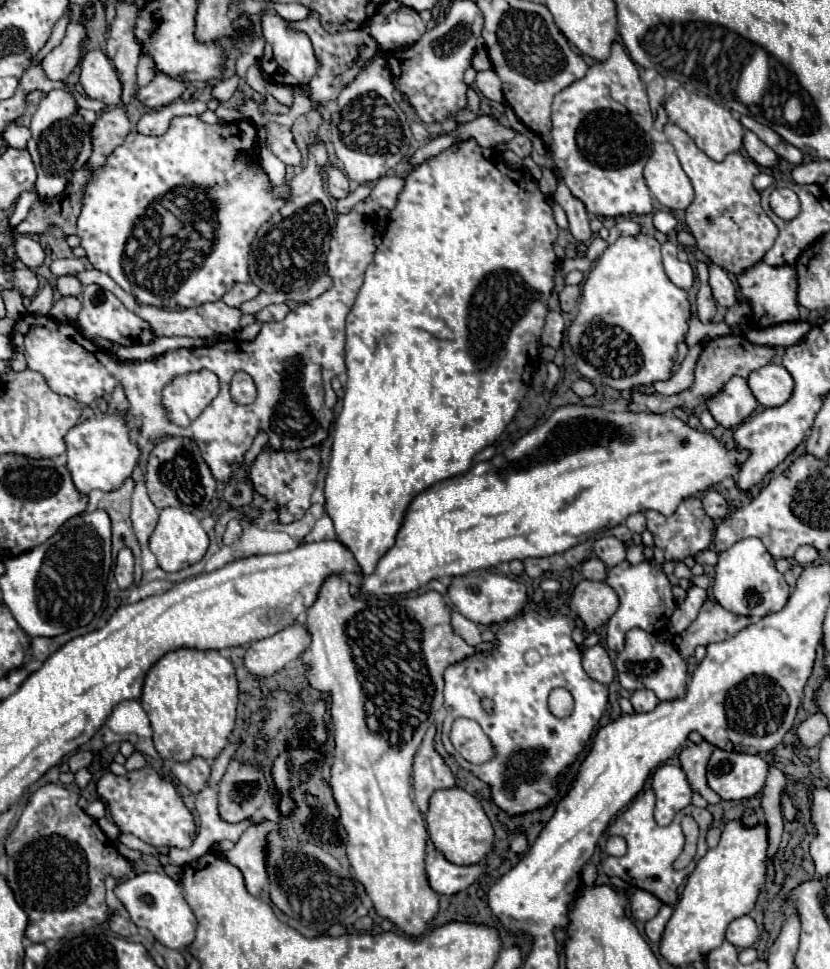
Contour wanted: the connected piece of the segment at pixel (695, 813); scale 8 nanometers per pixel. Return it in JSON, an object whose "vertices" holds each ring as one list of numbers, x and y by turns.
{"vertices":[[644,790,640,792,634,802,618,816,618,820,608,828,608,836,612,834,618,834,622,838,626,838,626,844,628,844,628,852,622,856,622,858,608,858,608,860,602,860,602,870,608,874,608,876,618,876,622,878,626,884,634,886,634,888,640,888,640,890,646,890,646,892,652,892,656,898,660,898,664,904,668,906,674,906,678,902,678,886,684,882,684,878,692,872,690,868,686,870,674,870,672,868,672,862,680,856,682,848,684,848,684,832,682,832,682,826,680,826,680,820,684,816,692,816,698,826,700,826,700,836,698,836,698,852,692,860,692,868,694,864,706,854,706,832,712,824,712,814,706,810,706,808,696,808,696,806,686,806,684,810,680,810,672,824,670,826,658,826,654,822,654,816,652,816,652,810,654,810,654,792,652,790]]}

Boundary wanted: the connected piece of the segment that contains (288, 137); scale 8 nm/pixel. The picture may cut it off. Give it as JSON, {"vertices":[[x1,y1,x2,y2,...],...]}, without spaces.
{"vertices":[[270,122,268,126,268,148,284,162,284,164,298,164,300,156,292,138,292,132,288,128,278,126,276,122]]}

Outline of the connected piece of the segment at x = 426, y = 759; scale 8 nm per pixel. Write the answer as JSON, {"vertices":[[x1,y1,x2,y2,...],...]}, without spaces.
{"vertices":[[432,726,424,742,414,758,414,774,412,774,412,786,414,786,414,802,420,808,422,814,428,812,430,796,436,790,446,790,454,786,454,776,442,756,434,750,434,734,436,728]]}

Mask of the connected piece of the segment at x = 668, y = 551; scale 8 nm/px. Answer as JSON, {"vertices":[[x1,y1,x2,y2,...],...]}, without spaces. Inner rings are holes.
{"vertices":[[698,498,682,500,678,510,668,518,662,516,660,512,654,512,654,510,644,512,644,516,648,518,648,530,654,536,654,544,656,544,656,548,660,548,664,552,666,560,684,560,686,556,694,556,700,550,706,550,712,542,714,522,712,522,712,518,706,516,702,502]]}

